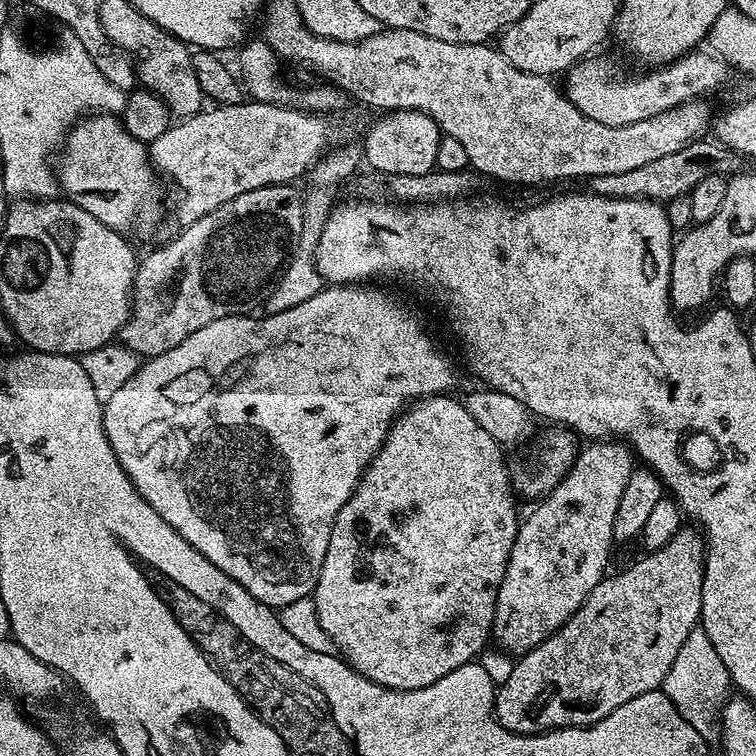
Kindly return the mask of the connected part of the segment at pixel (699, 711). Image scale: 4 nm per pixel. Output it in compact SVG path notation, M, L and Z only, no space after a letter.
M710 642L682 646L662 685L662 691L668 695L670 702L674 702L678 714L682 714L682 718L686 718L686 722L690 722L690 726L694 726L694 730L698 730L698 734L702 734L702 738L709 742L721 739L724 706L733 688L726 666L722 666L722 658L718 658L718 650L714 650Z

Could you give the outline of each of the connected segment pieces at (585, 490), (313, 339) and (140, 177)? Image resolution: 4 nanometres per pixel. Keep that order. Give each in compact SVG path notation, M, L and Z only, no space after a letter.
M615 439L594 440L584 445L577 451L576 460L572 464L572 469L563 476L558 482L558 486L554 486L554 490L548 493L535 505L536 509L527 517L521 519L520 529L516 532L514 538L514 550L510 550L510 562L506 566L506 574L502 578L502 586L498 590L498 602L496 603L496 617L492 623L491 639L496 640L495 647L509 654L523 654L536 648L543 640L550 638L554 633L569 620L582 606L582 602L586 602L586 598L590 594L590 590L594 590L594 586L598 586L609 571L608 559L612 556L612 548L614 549L614 514L618 514L618 502L622 502L622 493L626 490L626 482L630 482L630 474L634 467L634 453L627 444Z
M364 284L324 286L320 292L307 298L304 302L290 306L289 309L269 311L261 320L255 320L257 317L252 314L218 318L218 322L209 322L207 326L202 326L202 330L194 330L194 334L190 334L190 338L186 338L186 342L178 342L178 346L174 346L174 350L166 350L166 354L158 354L145 359L139 365L136 375L130 377L124 386L115 390L110 400L104 404L106 438L118 458L122 470L126 470L130 482L134 482L138 494L142 494L142 498L146 502L150 502L150 506L154 506L154 510L158 510L158 514L162 514L162 518L166 518L166 522L170 522L170 526L174 526L174 530L178 534L182 534L182 538L186 538L186 542L190 542L190 546L194 546L194 550L198 550L198 554L210 558L210 562L214 562L214 566L218 566L218 570L222 570L230 578L234 578L234 582L241 584L247 592L254 594L254 598L258 598L258 602L268 605L269 608L279 610L290 602L298 602L298 598L306 598L315 593L316 583L322 574L322 562L326 562L326 550L330 546L330 530L334 530L334 518L338 518L338 510L342 510L342 506L346 506L346 502L352 497L358 486L360 476L366 471L370 461L380 452L380 448L392 428L392 421L413 402L426 396L451 393L453 391L451 388L456 384L456 372L452 369L447 354L442 349L436 348L436 340L428 333L427 326L420 324L419 318L410 309L403 308L398 297L391 296L390 293L383 292L382 289L376 287L380 286L365 286Z
M89 114L72 125L66 143L54 164L54 171L61 193L76 204L86 214L94 214L98 222L110 226L114 231L128 234L135 224L144 224L152 212L160 208L160 192L156 189L157 173L149 158L145 141L134 138L124 129L123 123L112 114Z

